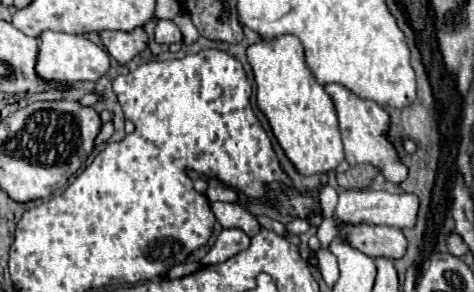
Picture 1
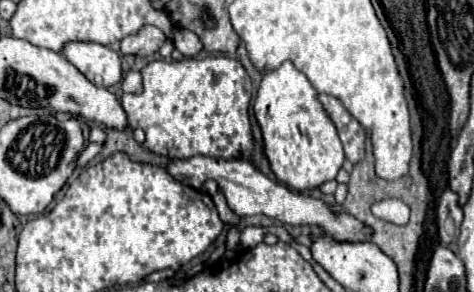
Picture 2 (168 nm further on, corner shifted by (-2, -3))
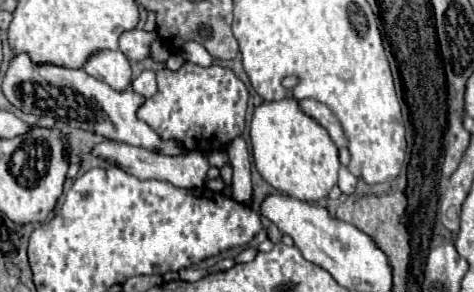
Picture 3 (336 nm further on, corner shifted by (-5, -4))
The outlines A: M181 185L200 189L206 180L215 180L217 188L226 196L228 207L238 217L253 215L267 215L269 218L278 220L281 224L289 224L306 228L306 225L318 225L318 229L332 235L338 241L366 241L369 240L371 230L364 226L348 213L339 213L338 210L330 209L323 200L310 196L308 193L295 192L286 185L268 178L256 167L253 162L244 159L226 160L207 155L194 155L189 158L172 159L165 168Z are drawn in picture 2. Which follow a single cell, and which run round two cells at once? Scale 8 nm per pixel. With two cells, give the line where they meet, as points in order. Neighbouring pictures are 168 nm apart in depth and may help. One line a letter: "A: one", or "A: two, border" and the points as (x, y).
A: one

